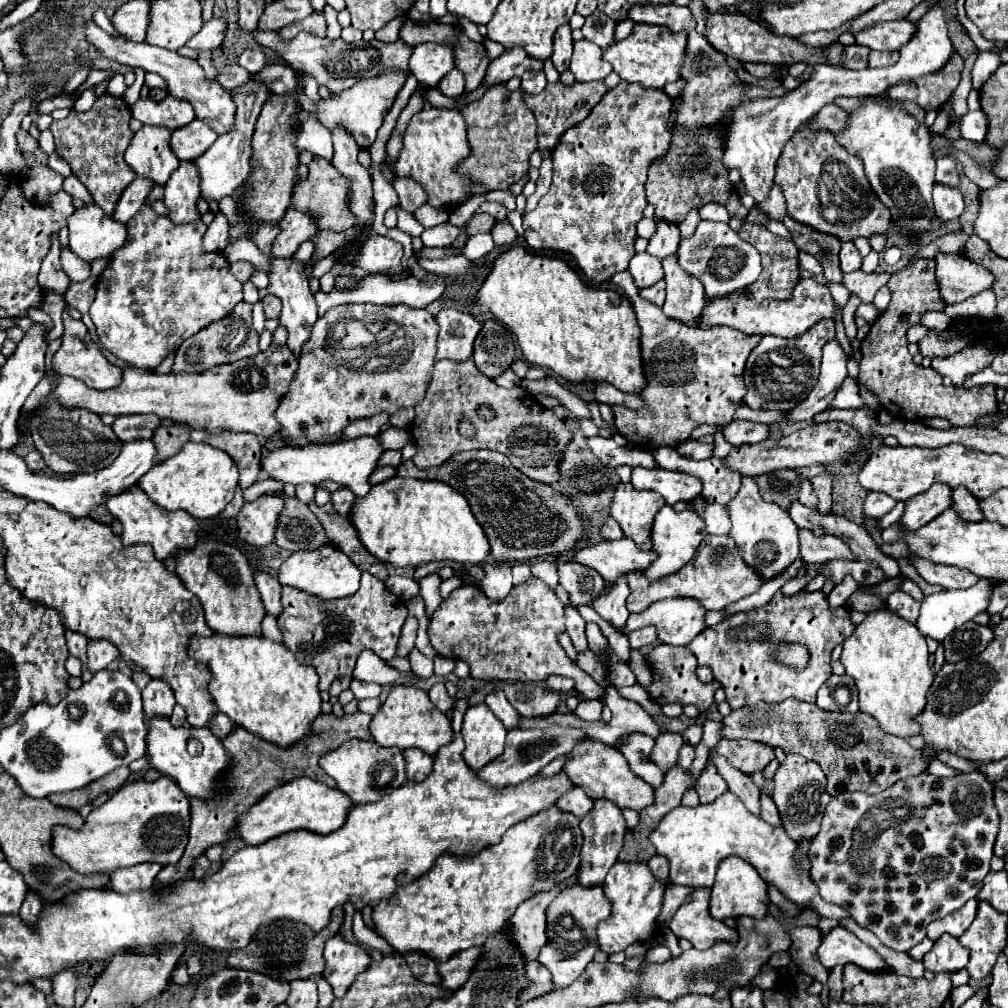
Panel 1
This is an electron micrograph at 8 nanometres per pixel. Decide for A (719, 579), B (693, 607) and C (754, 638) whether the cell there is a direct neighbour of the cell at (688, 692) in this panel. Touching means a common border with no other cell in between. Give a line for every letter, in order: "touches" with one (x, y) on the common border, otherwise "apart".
A: apart
B: touches (673, 645)
C: touches (692, 655)

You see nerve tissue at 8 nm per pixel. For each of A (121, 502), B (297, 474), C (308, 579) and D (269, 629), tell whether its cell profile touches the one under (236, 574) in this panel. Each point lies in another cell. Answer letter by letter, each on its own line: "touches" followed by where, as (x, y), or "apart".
A: touches (187, 548)
B: apart
C: apart
D: touches (260, 622)

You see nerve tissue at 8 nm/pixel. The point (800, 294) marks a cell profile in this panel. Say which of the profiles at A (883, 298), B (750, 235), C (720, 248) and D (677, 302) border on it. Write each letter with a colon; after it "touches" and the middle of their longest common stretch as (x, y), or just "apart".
A: apart
B: touches (772, 298)
C: touches (726, 293)
D: touches (700, 311)

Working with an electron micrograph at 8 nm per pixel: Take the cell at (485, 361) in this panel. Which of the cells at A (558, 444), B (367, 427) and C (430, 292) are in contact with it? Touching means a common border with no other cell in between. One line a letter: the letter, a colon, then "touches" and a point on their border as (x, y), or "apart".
A: touches (481, 371)
B: apart
C: apart

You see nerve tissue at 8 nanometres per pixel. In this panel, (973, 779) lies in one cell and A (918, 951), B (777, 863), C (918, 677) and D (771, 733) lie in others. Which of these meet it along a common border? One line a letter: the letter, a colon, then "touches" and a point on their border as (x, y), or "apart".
A: touches (916, 943)
B: touches (819, 892)
C: apart
D: touches (880, 791)

